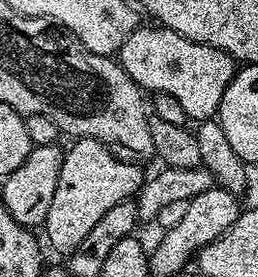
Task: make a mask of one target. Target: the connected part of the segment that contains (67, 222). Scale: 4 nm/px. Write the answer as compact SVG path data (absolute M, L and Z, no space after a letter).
M80 137L70 142L71 150L68 148L63 155L61 163L61 176L57 179L57 192L53 194L53 203L49 203L45 230L47 229L47 241L62 255L70 254L72 249L93 231L93 227L110 211L112 207L122 201L130 201L143 188L145 173L142 173L140 166L133 161L122 161L117 159L107 150L100 141L92 137Z

